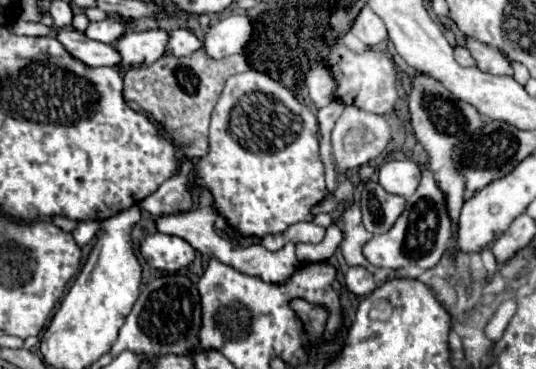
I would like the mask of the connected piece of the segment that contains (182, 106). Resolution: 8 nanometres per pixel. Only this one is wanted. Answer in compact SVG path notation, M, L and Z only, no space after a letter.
M202 49L188 57L166 55L152 65L130 67L124 73L124 99L134 111L140 111L158 123L162 135L176 145L176 157L182 161L186 157L200 159L208 153L208 125L210 113L218 103L218 97L228 81L228 77L250 69L244 53L230 55L222 59L212 59Z

